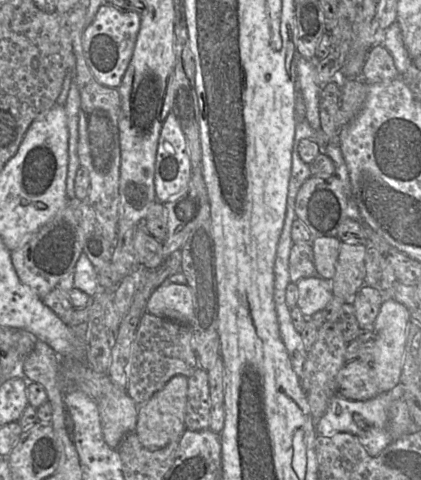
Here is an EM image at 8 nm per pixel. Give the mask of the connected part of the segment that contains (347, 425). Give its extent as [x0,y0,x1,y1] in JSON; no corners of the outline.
[315,387,402,456]

